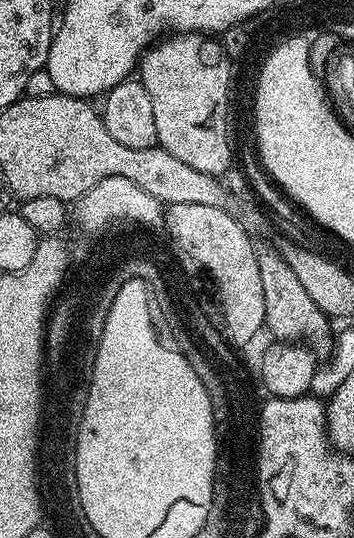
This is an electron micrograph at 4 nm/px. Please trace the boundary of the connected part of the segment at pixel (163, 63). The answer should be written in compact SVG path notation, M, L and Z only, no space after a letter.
M207 33L172 34L144 51L137 75L145 85L145 93L149 93L153 101L158 146L173 153L173 157L178 157L180 161L185 161L185 165L193 165L193 169L201 173L216 177L227 175L229 161L233 158L233 146L227 124L228 108L231 106L232 60L224 50L224 44Z

